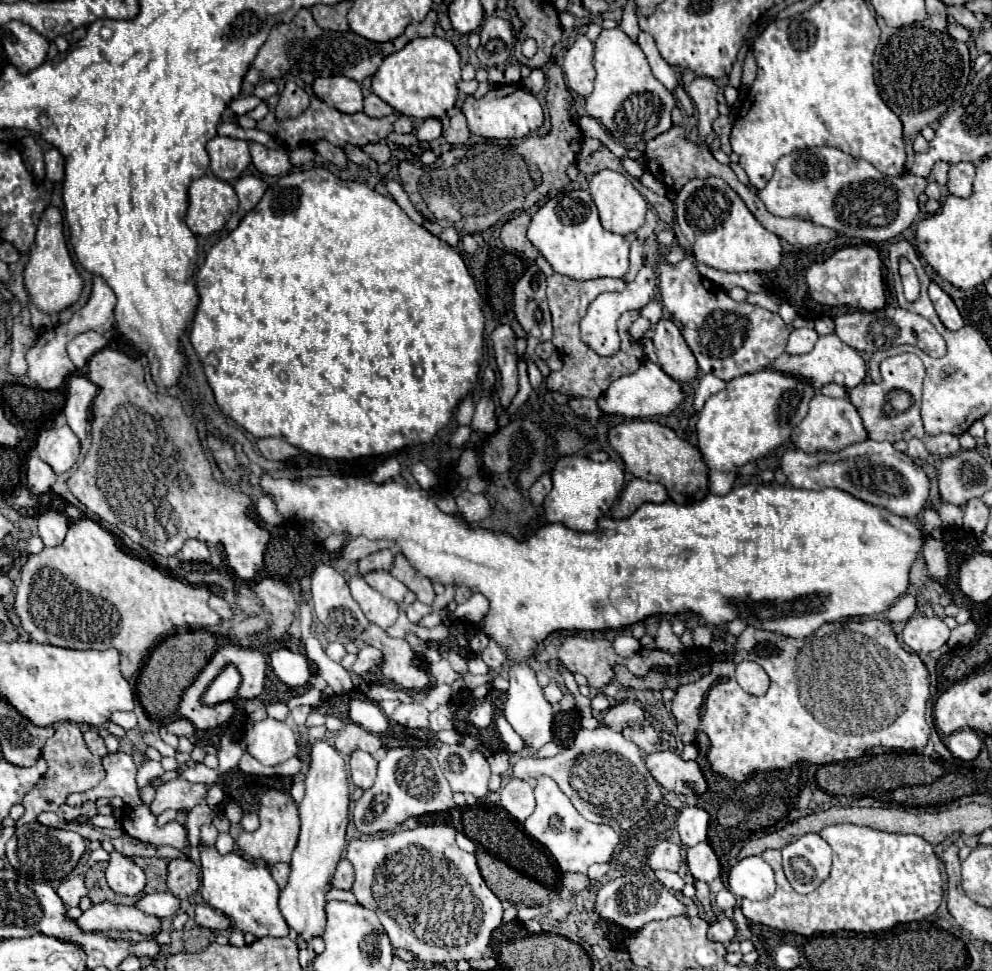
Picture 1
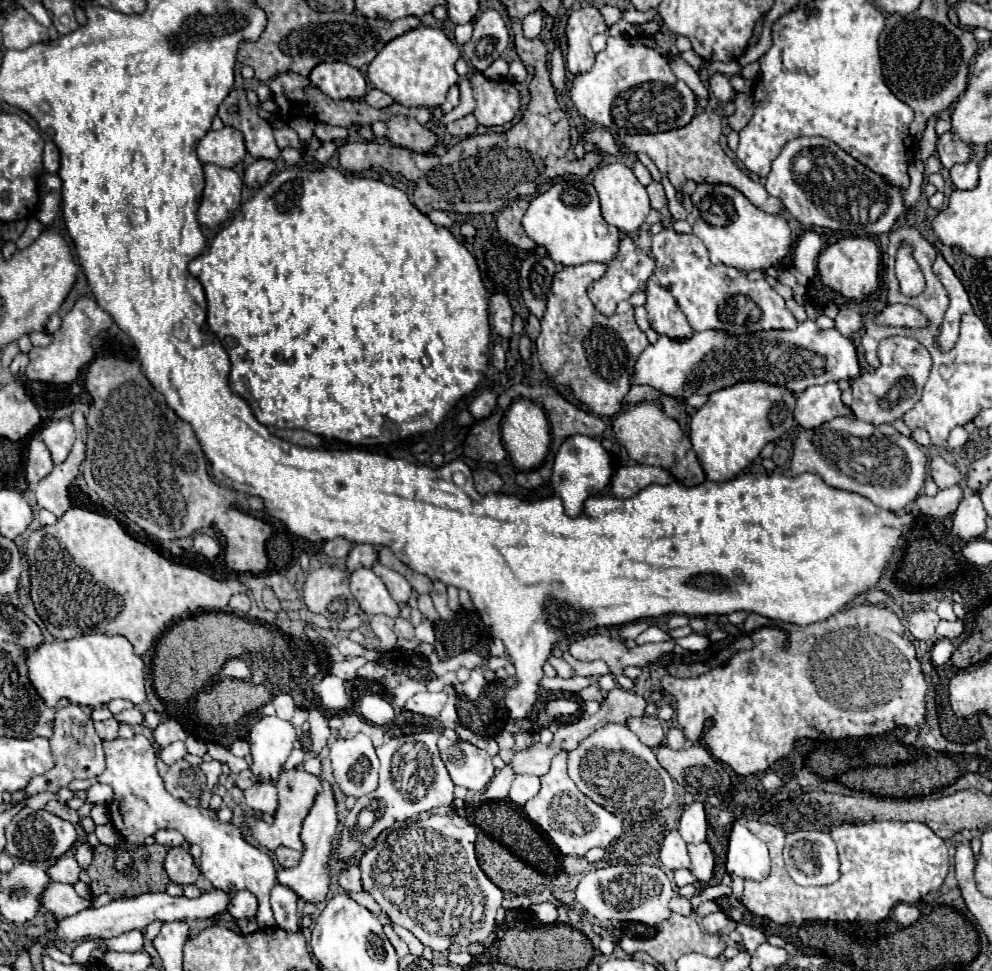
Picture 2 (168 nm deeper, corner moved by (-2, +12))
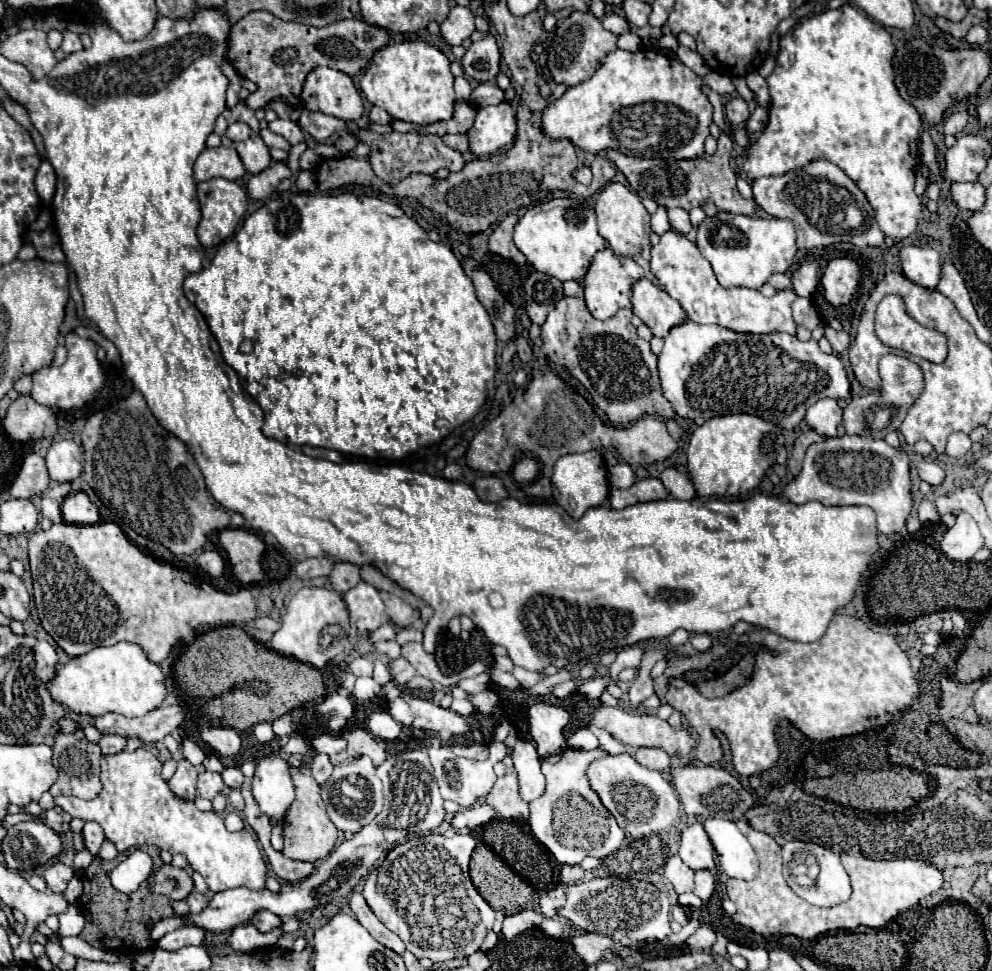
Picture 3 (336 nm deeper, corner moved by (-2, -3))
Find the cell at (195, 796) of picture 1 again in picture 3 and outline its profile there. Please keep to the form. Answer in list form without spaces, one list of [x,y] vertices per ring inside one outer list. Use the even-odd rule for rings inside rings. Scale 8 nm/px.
[[[181,759],[179,765],[177,765],[175,775],[173,775],[171,781],[169,781],[169,789],[173,791],[175,797],[193,803],[195,797],[197,797],[195,783],[197,783],[197,769],[195,769],[189,761]]]

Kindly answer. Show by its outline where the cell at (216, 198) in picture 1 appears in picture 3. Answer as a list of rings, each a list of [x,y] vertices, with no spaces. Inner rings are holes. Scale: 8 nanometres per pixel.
[[[209,179],[197,185],[197,197],[201,203],[201,215],[203,215],[197,227],[197,237],[203,247],[215,247],[235,233],[239,221],[247,211],[247,193],[235,181]]]

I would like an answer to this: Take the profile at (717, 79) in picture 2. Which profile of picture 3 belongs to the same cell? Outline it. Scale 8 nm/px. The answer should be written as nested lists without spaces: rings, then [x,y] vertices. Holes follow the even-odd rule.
[[[741,97],[729,99],[725,105],[725,117],[729,119],[731,125],[743,125],[749,117],[749,107]]]

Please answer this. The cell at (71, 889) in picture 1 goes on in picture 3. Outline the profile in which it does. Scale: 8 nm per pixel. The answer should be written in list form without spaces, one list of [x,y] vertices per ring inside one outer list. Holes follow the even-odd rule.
[[[53,863],[53,865],[47,865],[45,867],[45,883],[51,891],[55,893],[63,893],[67,889],[67,883],[71,881],[73,877],[73,869],[71,867],[65,867],[63,863]]]

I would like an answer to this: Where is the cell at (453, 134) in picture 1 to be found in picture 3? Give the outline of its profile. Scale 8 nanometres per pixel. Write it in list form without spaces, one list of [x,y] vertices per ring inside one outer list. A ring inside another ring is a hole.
[[[443,135],[443,143],[459,153],[467,153],[469,151],[469,139],[467,135]]]

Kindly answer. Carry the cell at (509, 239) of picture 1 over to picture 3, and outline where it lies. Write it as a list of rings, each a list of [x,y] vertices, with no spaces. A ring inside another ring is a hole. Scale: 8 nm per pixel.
[[[507,215],[493,231],[493,235],[489,237],[489,249],[517,265],[525,265],[527,259],[525,255],[515,247],[513,243],[513,229],[515,229],[515,223],[519,221],[517,215]]]

